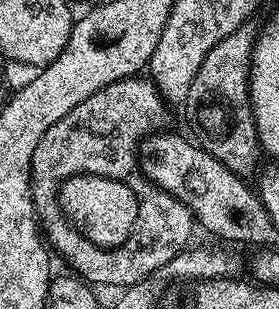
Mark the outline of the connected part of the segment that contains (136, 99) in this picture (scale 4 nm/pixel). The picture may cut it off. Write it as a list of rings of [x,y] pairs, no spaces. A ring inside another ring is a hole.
[[[148,76],[125,77],[106,89],[95,91],[95,95],[79,103],[75,111],[67,111],[67,115],[63,115],[63,119],[52,125],[43,139],[39,139],[33,152],[31,188],[39,228],[51,245],[53,240],[52,248],[61,252],[62,259],[74,265],[78,269],[74,270],[95,287],[128,287],[150,280],[154,276],[152,273],[160,274],[171,259],[184,253],[192,242],[189,240],[195,230],[193,213],[182,201],[148,180],[139,168],[137,144],[141,141],[145,121],[155,120],[165,108],[165,98]],[[77,174],[103,176],[121,181],[133,189],[138,199],[138,219],[130,237],[121,246],[101,249],[86,240],[62,212],[57,192],[63,181]]]

